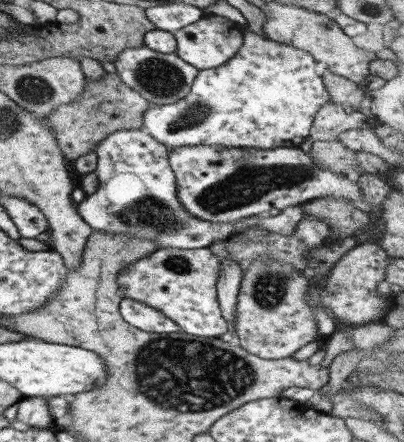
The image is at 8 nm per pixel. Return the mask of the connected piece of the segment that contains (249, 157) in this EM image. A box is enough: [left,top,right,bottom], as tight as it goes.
[168,145,370,223]

